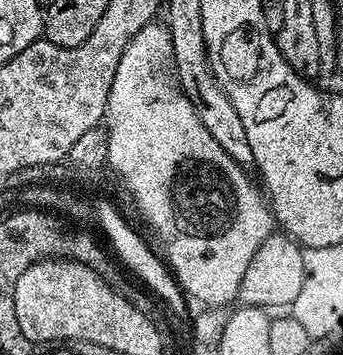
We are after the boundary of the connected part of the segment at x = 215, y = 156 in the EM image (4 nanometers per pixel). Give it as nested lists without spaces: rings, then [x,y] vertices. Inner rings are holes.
[[[159,22],[146,24],[129,42],[125,54],[121,54],[121,62],[117,66],[117,74],[113,78],[113,86],[109,90],[109,102],[107,103],[107,114],[105,117],[105,131],[108,138],[107,164],[110,170],[112,168],[123,179],[123,184],[127,187],[128,194],[135,196],[135,204],[139,207],[140,214],[147,219],[148,226],[159,235],[159,240],[163,243],[162,255],[165,257],[166,263],[169,265],[174,277],[178,280],[183,292],[192,301],[194,299],[200,300],[200,305],[203,306],[227,306],[231,299],[234,301],[238,297],[242,276],[245,274],[250,260],[258,250],[255,244],[259,246],[262,244],[259,241],[259,232],[255,232],[255,220],[260,220],[259,216],[264,217],[269,214],[269,204],[265,199],[264,193],[258,187],[255,189],[251,185],[251,180],[247,177],[250,175],[248,175],[245,169],[237,162],[233,162],[233,158],[229,158],[229,154],[225,154],[225,150],[221,150],[221,146],[217,146],[217,142],[211,137],[209,130],[205,130],[205,126],[201,126],[201,118],[197,118],[193,106],[180,92],[178,83],[168,73],[168,77],[163,73],[163,63],[168,63],[170,54],[171,39],[166,27]]]

